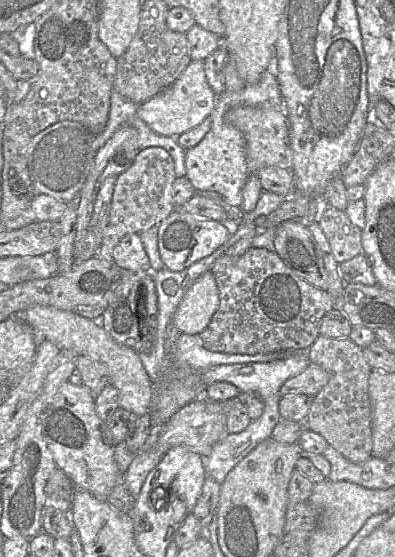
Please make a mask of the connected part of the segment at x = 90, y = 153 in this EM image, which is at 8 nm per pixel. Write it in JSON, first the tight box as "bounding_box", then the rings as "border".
{"bounding_box":[26,89,186,202],"border":[[[113,89],[108,122],[102,132],[93,133],[80,122],[66,120],[50,125],[32,136],[26,149],[26,159],[28,172],[36,194],[46,194],[65,202],[76,200],[93,167],[98,150],[122,125],[133,126],[138,131],[138,147],[140,150],[148,147],[165,149],[174,161],[176,178],[184,177],[186,175],[186,149],[179,145],[175,137],[163,136],[154,132],[137,116],[137,108],[138,104]]]}

